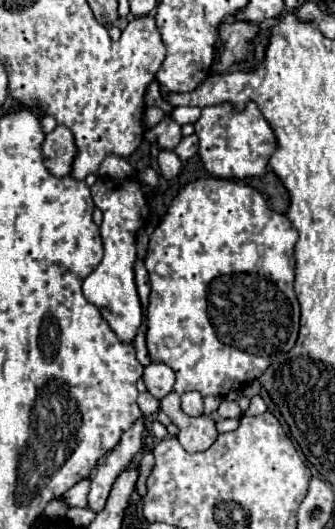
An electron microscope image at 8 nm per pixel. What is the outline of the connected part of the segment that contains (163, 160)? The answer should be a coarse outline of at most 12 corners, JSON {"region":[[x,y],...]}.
{"region":[[161,150],[157,156],[161,174],[175,178],[181,160],[173,150]]}

